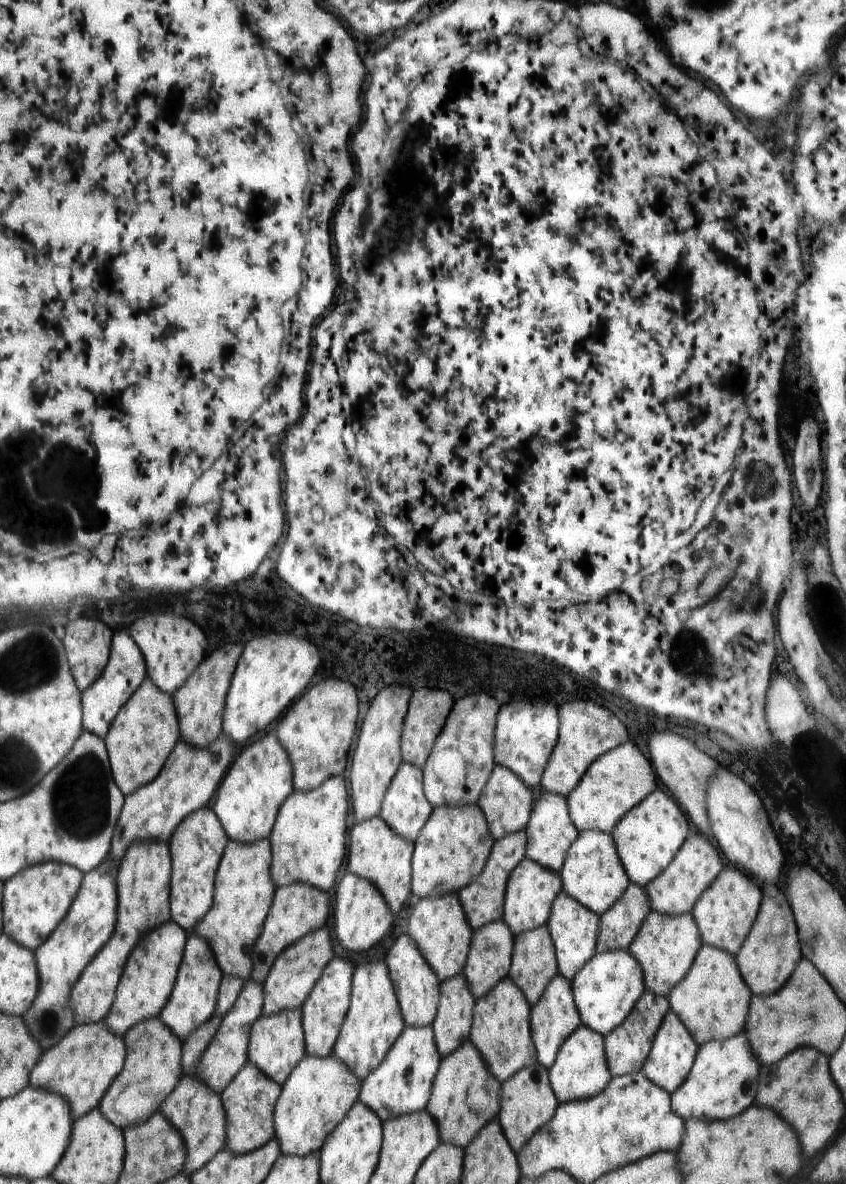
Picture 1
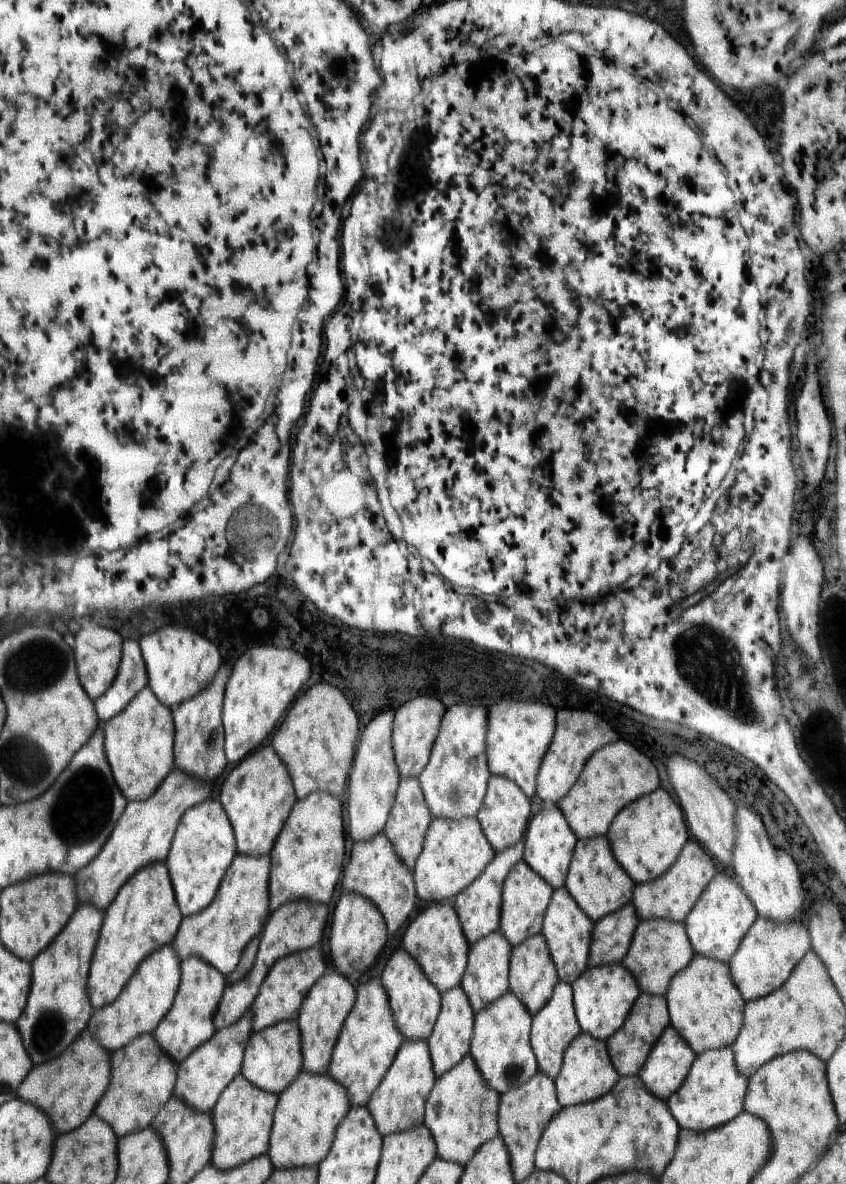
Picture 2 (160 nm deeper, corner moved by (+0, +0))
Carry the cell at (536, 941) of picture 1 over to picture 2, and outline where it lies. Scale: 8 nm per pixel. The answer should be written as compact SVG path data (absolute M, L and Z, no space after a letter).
M541 934L534 935L514 947L510 963L510 990L525 1004L530 1013L536 1015L549 1002L558 982L560 976L558 976L556 962L549 951L545 937Z

